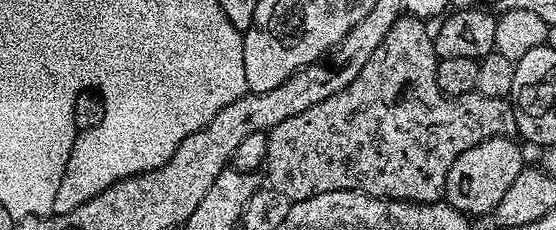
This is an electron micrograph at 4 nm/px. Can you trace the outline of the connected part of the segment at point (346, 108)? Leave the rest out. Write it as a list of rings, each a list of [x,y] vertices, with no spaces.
[[[400,16],[374,48],[370,60],[352,82],[334,96],[326,96],[304,112],[292,114],[267,131],[266,182],[292,202],[331,190],[361,190],[375,198],[399,198],[406,202],[439,202],[446,172],[466,148],[484,138],[502,138],[517,133],[516,117],[508,98],[486,98],[479,92],[449,96],[440,89],[436,71],[436,43],[419,18]]]

